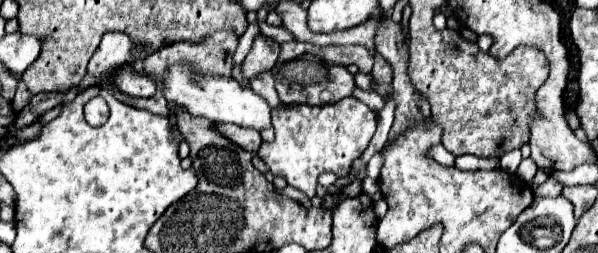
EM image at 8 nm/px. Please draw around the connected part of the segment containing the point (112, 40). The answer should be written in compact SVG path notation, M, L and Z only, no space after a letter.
M108 32L102 36L102 42L98 50L94 52L90 66L88 66L88 76L78 85L79 92L89 87L99 85L110 80L114 71L122 64L132 64L132 40L122 34L122 32Z

